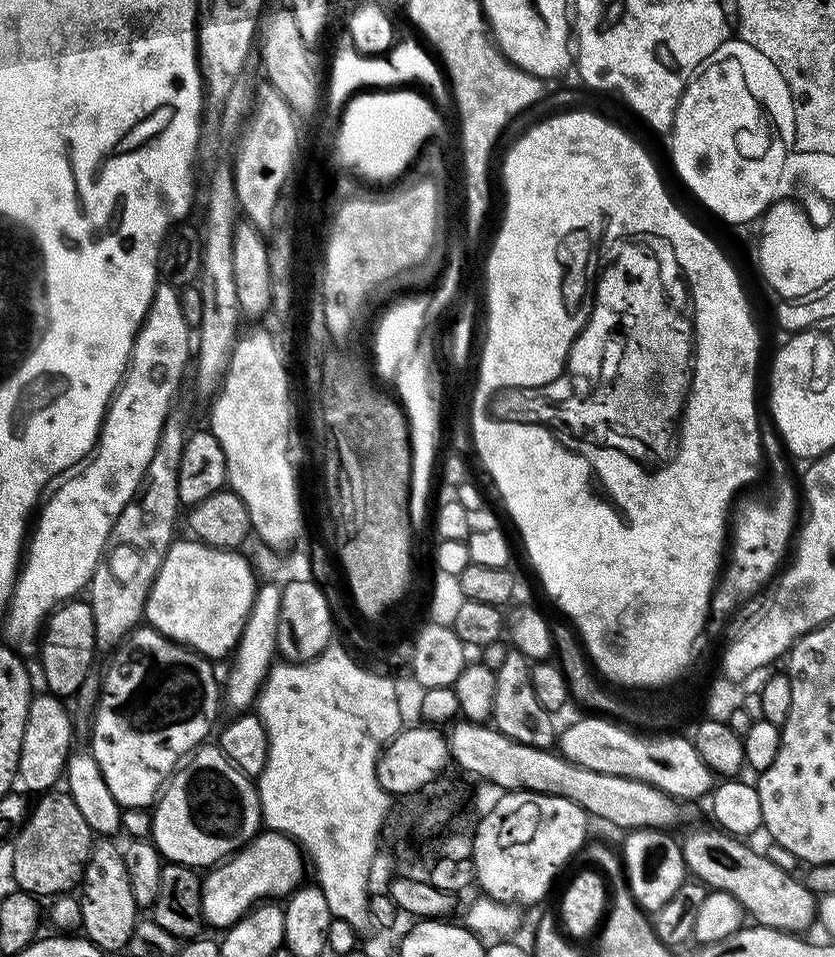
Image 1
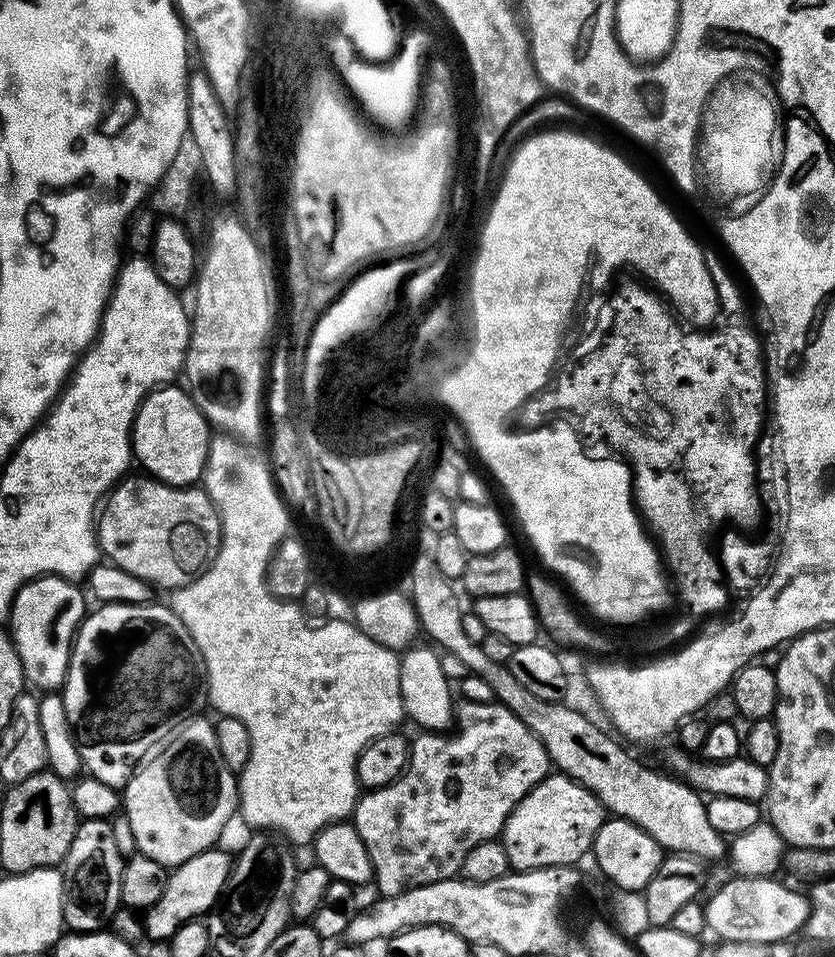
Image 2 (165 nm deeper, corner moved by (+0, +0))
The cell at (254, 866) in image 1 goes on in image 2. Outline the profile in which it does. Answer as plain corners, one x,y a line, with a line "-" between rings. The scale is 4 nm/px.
209,850
190,858
179,868
171,869
168,885
164,888
164,894
153,908
147,909
146,934
151,940
171,941
180,928
189,922
195,921
195,916
208,912
216,904
216,899
225,891
224,883
229,883
234,867
233,857
224,852

